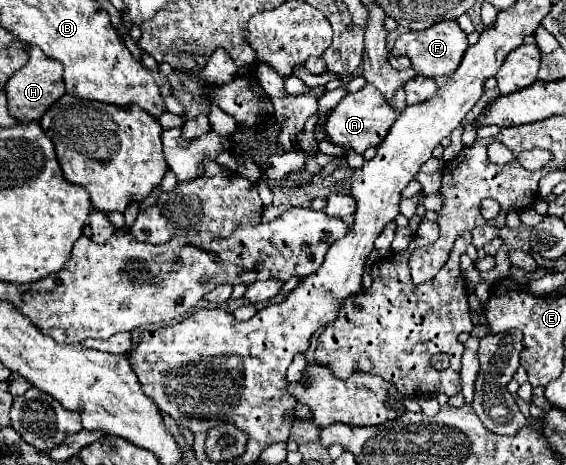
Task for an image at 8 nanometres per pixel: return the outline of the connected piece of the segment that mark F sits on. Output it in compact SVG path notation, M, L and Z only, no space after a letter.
M444 20L434 24L432 28L426 28L424 32L404 32L392 52L402 52L412 60L412 66L418 70L418 74L428 76L428 78L436 78L436 76L452 76L454 70L458 68L464 50L468 48L468 40L466 40L466 32L458 26L456 20Z

